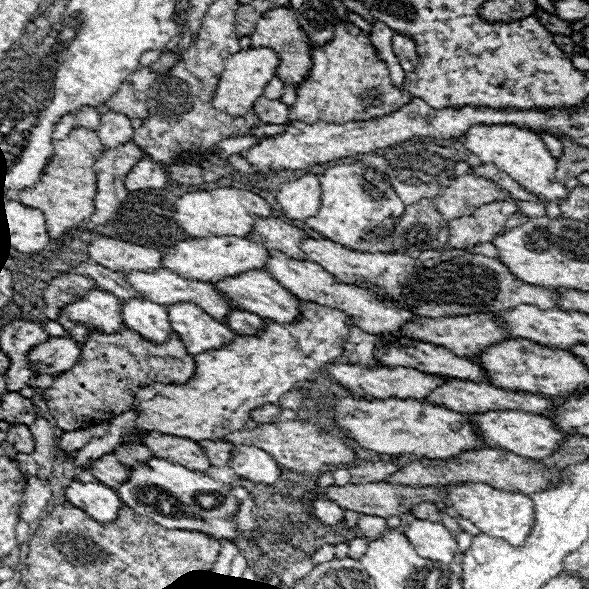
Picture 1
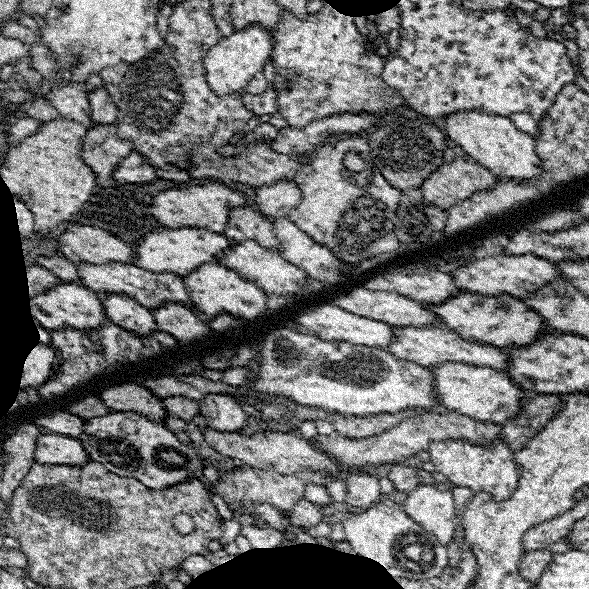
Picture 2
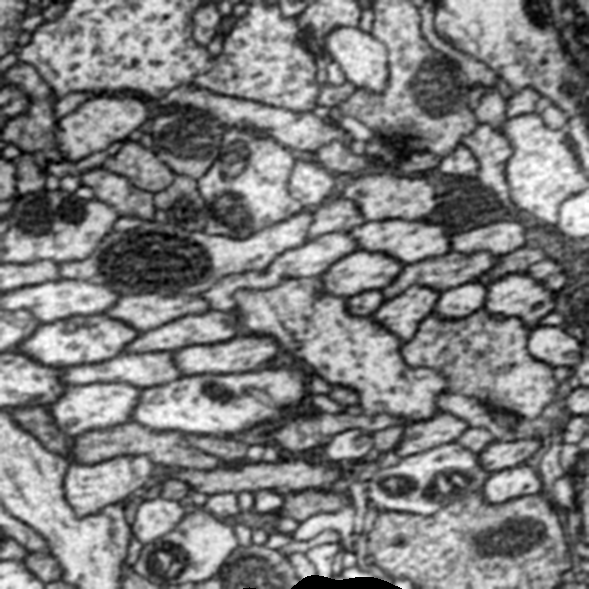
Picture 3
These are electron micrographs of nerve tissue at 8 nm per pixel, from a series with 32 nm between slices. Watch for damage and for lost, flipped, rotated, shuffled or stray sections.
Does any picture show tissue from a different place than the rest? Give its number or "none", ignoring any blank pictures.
none

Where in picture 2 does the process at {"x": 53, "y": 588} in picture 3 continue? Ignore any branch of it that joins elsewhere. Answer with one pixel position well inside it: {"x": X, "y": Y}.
{"x": 514, "y": 585}

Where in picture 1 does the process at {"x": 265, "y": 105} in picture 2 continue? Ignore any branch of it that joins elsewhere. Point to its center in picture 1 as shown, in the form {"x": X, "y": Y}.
{"x": 276, "y": 112}

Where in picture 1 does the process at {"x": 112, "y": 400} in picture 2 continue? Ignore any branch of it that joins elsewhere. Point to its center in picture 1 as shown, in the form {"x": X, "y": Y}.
{"x": 183, "y": 451}

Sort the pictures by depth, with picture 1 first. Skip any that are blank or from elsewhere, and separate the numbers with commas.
1, 3, 2

